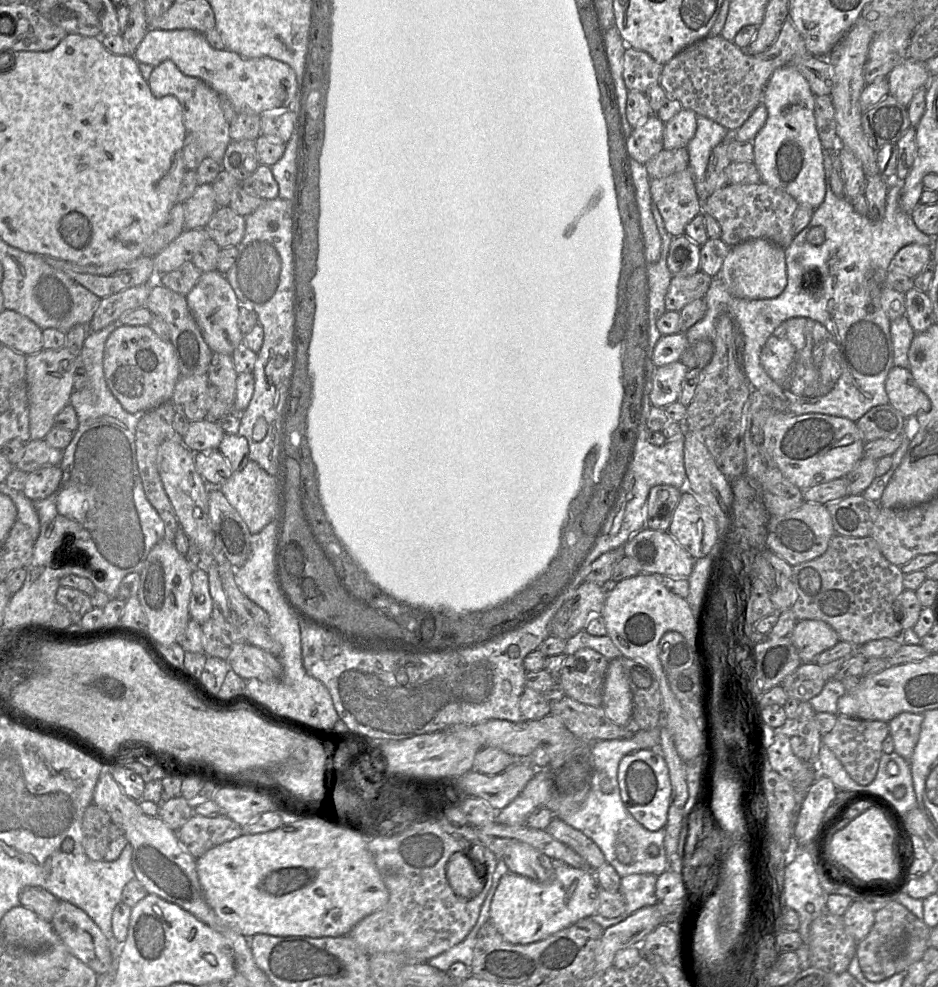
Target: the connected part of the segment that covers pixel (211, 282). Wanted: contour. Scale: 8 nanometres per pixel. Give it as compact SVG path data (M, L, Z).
M217 270L201 273L197 283L187 294L186 300L211 351L232 356L234 350L243 341L244 335L238 326L239 301L225 275Z

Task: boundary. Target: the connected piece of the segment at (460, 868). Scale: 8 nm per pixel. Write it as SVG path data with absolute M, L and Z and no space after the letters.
M455 852L450 857L446 877L454 893L462 898L475 898L484 887L484 879L478 875L470 859L461 852Z

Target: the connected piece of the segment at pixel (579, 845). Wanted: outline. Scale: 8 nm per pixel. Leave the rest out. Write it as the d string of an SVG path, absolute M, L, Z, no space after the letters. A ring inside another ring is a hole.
M553 817L545 831L578 853L590 870L596 871L606 862L600 848L590 838L561 819Z

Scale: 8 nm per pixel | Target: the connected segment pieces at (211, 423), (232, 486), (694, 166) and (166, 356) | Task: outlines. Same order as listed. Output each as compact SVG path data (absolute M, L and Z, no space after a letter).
M205 419L190 422L189 428L181 441L192 452L218 450L225 435L217 420Z
M249 460L242 470L233 472L218 489L243 518L252 535L260 532L273 520L278 523L281 508L280 474L272 476L256 462Z
M697 116L694 137L686 146L689 154L689 169L695 181L698 198L704 203L709 197L705 189L705 174L713 149L728 138L729 131L719 123L703 116Z
M120 325L112 332L105 344L103 367L109 389L124 410L134 415L140 415L171 401L174 388L180 378L180 371L171 342L162 340L148 325Z

